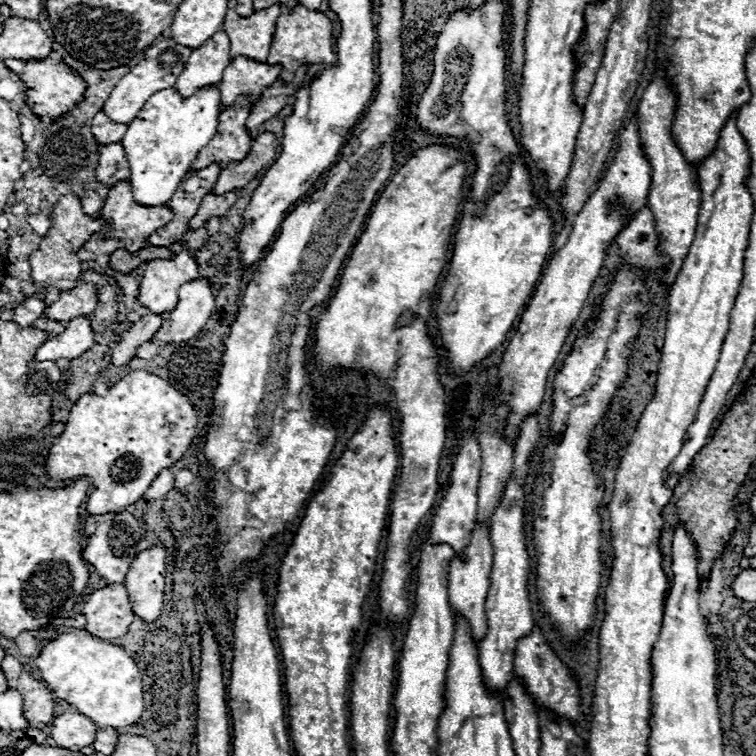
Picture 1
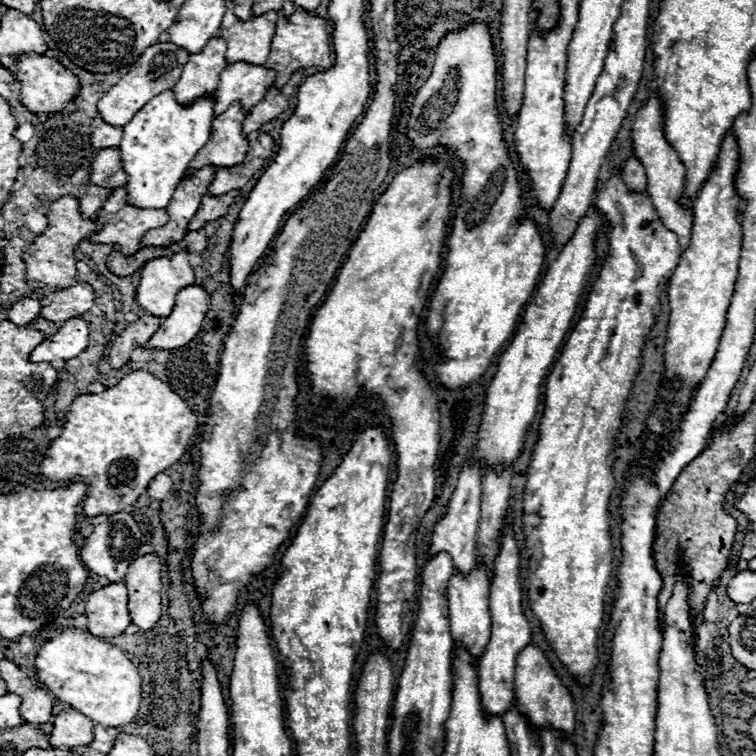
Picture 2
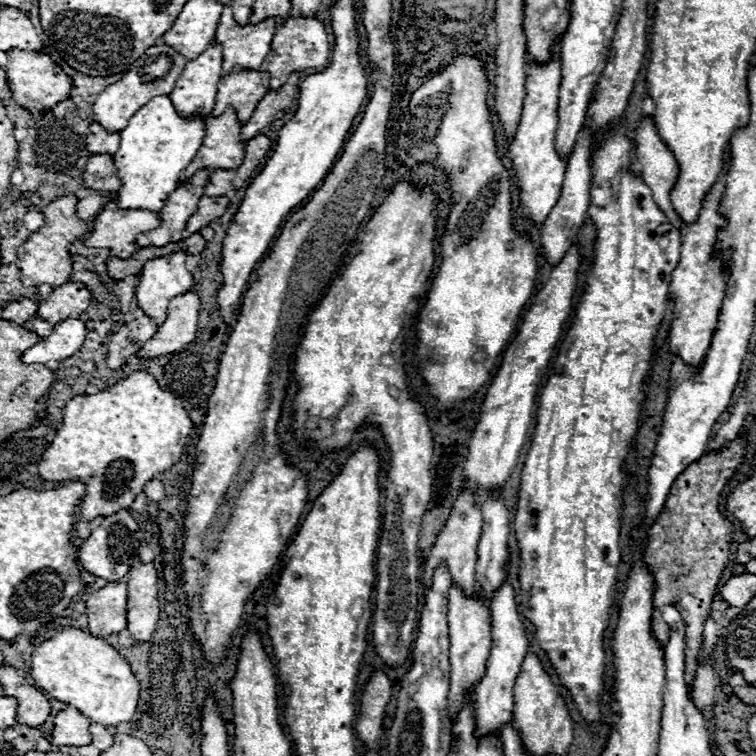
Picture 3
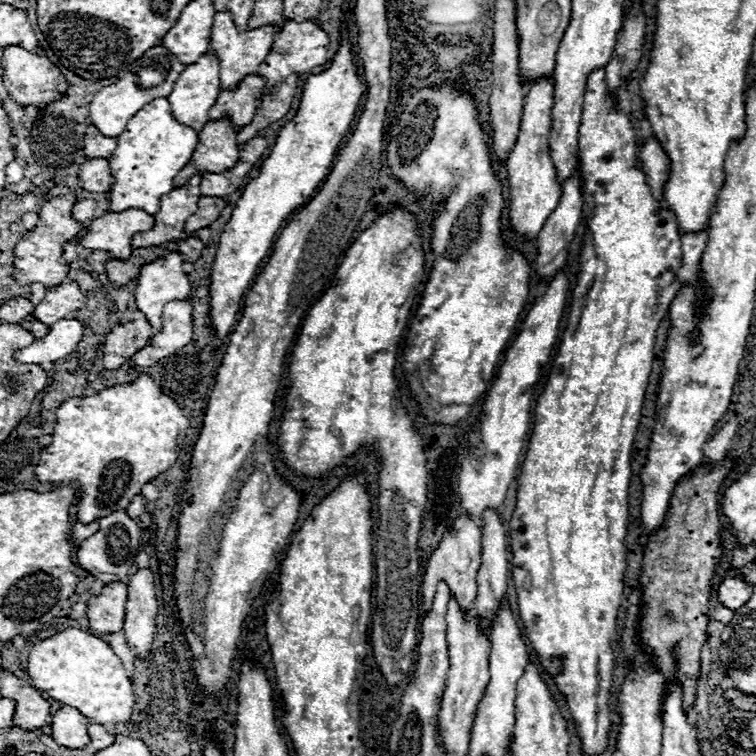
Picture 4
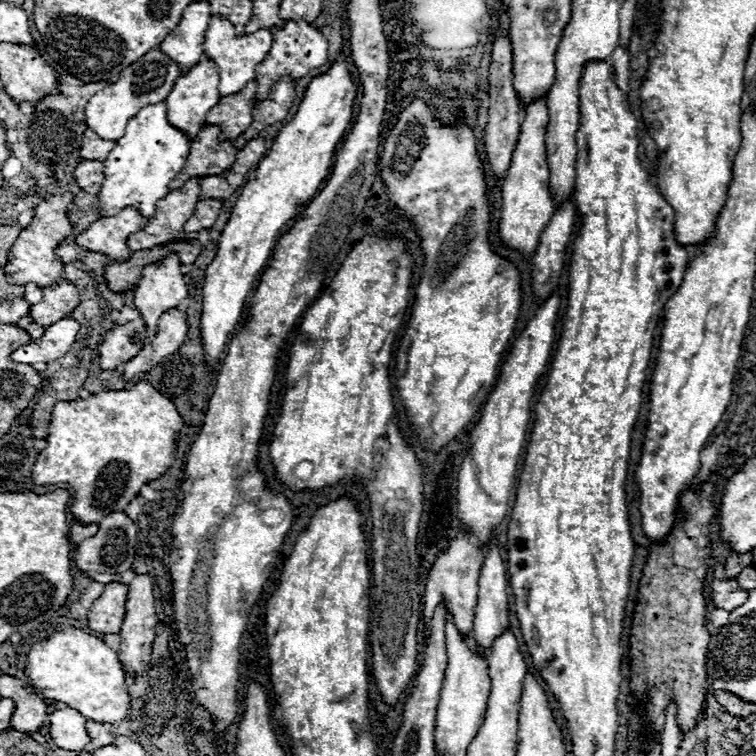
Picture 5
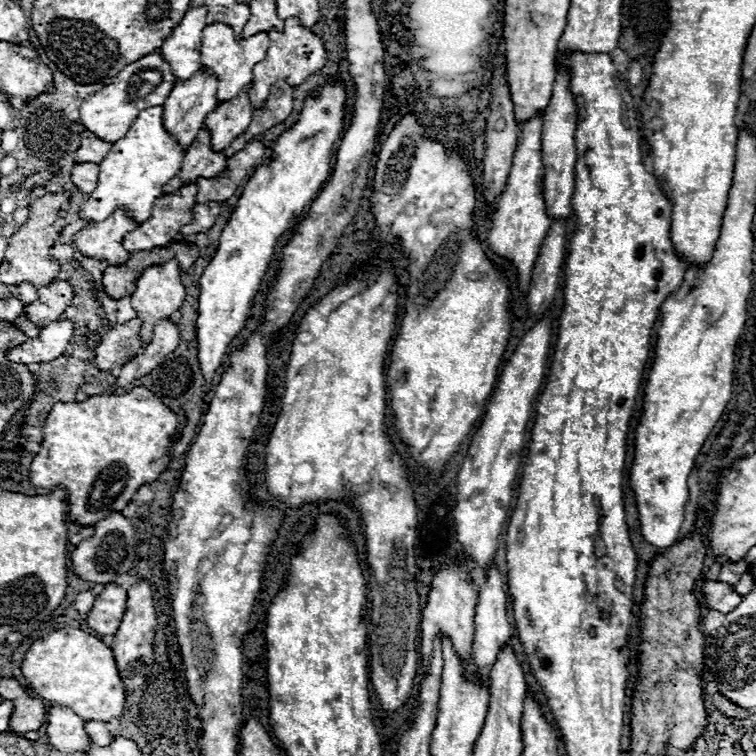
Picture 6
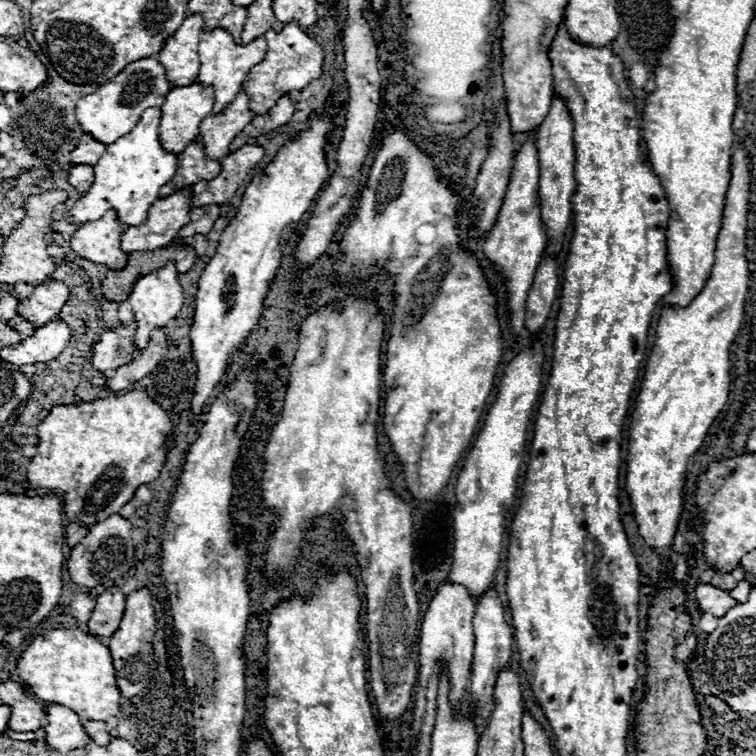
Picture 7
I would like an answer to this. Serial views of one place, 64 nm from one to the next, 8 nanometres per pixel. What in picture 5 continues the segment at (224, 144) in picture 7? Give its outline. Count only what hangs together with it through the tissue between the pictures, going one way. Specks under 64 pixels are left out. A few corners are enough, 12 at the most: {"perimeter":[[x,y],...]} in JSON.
{"perimeter":[[258,82],[222,96],[206,122],[222,126],[222,140],[252,124]]}

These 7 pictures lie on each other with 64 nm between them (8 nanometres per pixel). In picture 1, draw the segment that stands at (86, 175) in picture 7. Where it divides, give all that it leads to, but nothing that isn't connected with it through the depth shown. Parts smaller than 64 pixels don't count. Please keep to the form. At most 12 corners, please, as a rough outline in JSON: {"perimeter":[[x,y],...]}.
{"perimeter":[[122,142],[100,148],[96,176],[116,184],[130,176]]}

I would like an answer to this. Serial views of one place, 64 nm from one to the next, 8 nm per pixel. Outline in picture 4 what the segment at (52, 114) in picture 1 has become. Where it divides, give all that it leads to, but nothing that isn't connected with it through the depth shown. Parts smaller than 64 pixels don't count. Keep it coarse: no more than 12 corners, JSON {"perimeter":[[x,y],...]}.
{"perimeter":[[4,48],[4,88],[22,106],[60,100],[68,82],[46,56]]}

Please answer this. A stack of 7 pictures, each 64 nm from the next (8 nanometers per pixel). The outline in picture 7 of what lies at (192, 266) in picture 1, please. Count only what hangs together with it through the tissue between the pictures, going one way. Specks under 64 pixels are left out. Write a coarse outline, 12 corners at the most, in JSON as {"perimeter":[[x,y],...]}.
{"perimeter":[[176,266],[142,276],[128,296],[140,350],[180,312]]}

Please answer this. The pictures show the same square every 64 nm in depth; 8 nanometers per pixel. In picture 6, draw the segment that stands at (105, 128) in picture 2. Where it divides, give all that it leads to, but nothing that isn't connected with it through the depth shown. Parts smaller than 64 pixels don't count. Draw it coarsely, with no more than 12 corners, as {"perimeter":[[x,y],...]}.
{"perimeter":[[86,130],[76,152],[76,162],[104,160],[112,148],[94,132]]}

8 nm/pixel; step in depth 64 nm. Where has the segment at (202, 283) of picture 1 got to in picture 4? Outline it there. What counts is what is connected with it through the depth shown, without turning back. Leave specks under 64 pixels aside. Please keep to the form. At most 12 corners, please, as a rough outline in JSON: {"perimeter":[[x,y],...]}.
{"perimeter":[[190,300],[164,308],[162,330],[132,356],[152,366],[192,340]]}

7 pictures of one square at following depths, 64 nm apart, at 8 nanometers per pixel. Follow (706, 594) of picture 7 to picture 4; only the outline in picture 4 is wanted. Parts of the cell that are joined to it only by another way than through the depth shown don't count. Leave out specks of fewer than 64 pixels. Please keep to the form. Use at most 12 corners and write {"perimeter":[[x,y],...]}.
{"perimeter":[[740,576],[718,586],[718,600],[736,610],[750,600],[754,586]]}

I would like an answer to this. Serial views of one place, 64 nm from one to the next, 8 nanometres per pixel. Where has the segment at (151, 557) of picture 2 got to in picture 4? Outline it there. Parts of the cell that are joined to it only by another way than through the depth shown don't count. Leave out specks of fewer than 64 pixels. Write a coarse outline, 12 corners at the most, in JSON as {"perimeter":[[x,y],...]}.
{"perimeter":[[148,568],[128,580],[124,632],[138,656],[152,648],[156,586]]}

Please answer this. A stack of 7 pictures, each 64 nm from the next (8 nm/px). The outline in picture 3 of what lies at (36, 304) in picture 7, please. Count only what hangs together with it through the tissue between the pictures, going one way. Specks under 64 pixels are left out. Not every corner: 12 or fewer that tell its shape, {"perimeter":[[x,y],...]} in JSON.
{"perimeter":[[82,282],[54,288],[38,318],[58,324],[90,306]]}

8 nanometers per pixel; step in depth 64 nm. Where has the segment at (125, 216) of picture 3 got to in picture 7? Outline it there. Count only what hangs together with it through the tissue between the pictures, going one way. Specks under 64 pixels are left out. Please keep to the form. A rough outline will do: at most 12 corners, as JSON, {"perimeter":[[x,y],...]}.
{"perimeter":[[116,212],[86,222],[70,248],[80,258],[120,270],[128,254],[120,236],[130,226]]}

